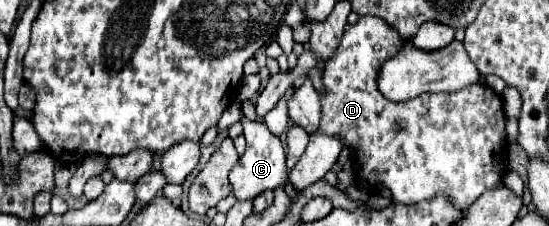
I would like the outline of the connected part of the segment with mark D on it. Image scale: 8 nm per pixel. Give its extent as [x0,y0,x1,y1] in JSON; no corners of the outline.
[321,16,507,208]

